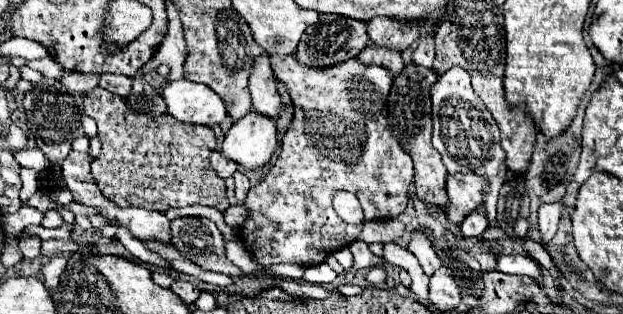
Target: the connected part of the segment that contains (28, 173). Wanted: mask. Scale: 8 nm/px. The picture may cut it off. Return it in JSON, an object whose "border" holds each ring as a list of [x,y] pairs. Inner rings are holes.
{"border":[[[21,168],[21,180],[23,180],[23,188],[21,188],[21,194],[19,198],[23,202],[27,202],[35,192],[37,192],[37,178],[35,178],[35,170],[31,168]]]}

